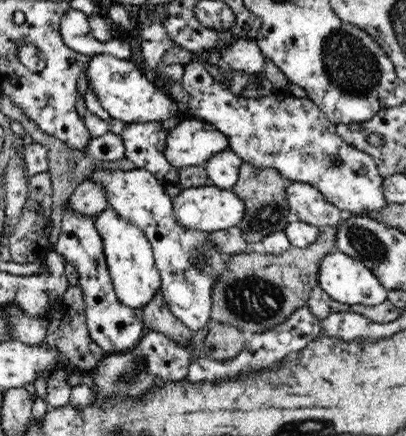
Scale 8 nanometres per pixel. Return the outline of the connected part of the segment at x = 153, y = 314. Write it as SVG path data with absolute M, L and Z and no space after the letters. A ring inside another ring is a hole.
M157 291L152 300L139 312L142 323L149 331L158 331L173 338L181 346L191 346L191 330L181 324L167 308L163 295Z

